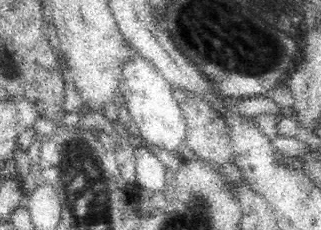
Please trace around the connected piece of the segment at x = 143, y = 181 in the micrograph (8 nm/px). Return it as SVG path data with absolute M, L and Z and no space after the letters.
M140 143L134 146L136 161L136 180L144 195L152 191L166 191L166 167L151 151L145 149L145 145Z

